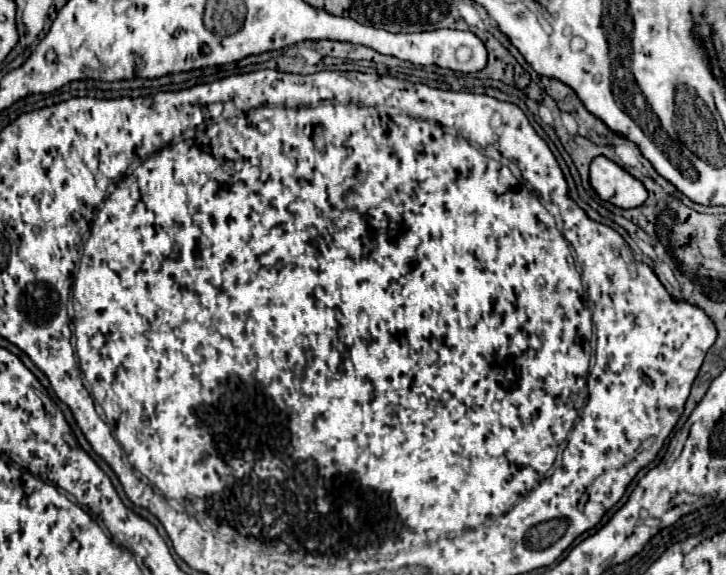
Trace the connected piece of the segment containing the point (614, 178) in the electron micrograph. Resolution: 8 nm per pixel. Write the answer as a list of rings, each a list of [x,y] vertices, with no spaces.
[[[598,156],[592,160],[590,184],[602,200],[618,208],[636,208],[644,204],[648,196],[640,180],[636,180],[624,168],[620,168],[618,164],[614,164],[604,156]]]

